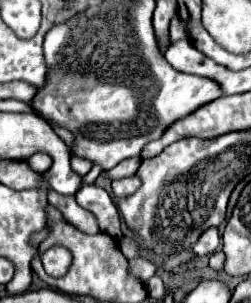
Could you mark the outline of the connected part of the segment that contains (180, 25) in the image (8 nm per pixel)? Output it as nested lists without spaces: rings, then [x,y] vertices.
[[[176,16],[176,18],[172,18],[172,22],[170,22],[170,40],[176,42],[176,40],[180,40],[180,38],[186,38],[186,32],[184,32],[184,22]]]

